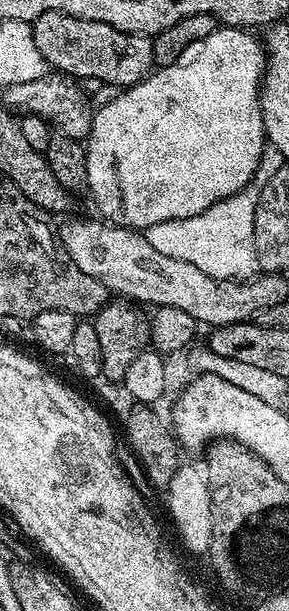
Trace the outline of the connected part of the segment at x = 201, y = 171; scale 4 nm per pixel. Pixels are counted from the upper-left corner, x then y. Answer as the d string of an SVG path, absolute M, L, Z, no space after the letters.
M223 26L215 29L211 35L195 44L185 48L181 56L168 66L160 66L154 72L142 78L135 86L129 86L118 91L116 98L111 98L103 107L96 109L91 115L91 134L85 140L87 147L87 167L89 168L89 198L95 201L95 206L100 210L106 221L125 226L140 232L146 231L148 226L161 224L169 220L185 220L189 216L197 216L205 212L213 204L223 198L241 192L255 181L255 173L259 162L263 159L265 135L263 132L263 113L259 103L259 86L263 83L263 72L267 69L267 55L262 41L254 38L252 31L247 28Z

